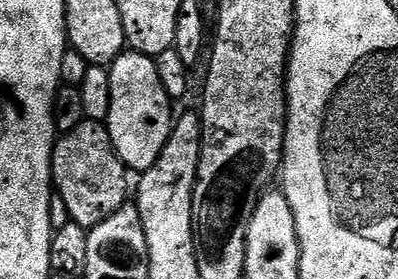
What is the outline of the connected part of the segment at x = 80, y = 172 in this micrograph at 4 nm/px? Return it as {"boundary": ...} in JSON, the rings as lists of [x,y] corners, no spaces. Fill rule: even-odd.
{"boundary":[[[85,119],[56,140],[51,156],[54,192],[65,199],[70,220],[88,231],[128,204],[127,176],[129,170],[113,147],[106,124]]]}

